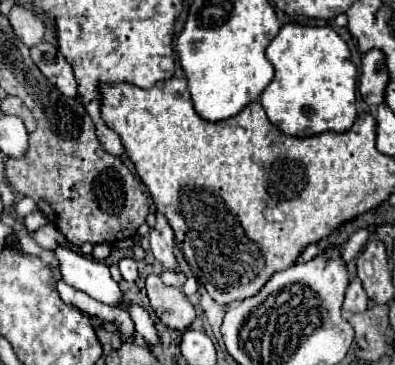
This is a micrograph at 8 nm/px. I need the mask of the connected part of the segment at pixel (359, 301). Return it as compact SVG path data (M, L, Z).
M355 277L347 291L345 291L345 301L343 301L343 311L345 313L363 313L369 305L369 299L367 299L367 293L359 281L359 277Z

